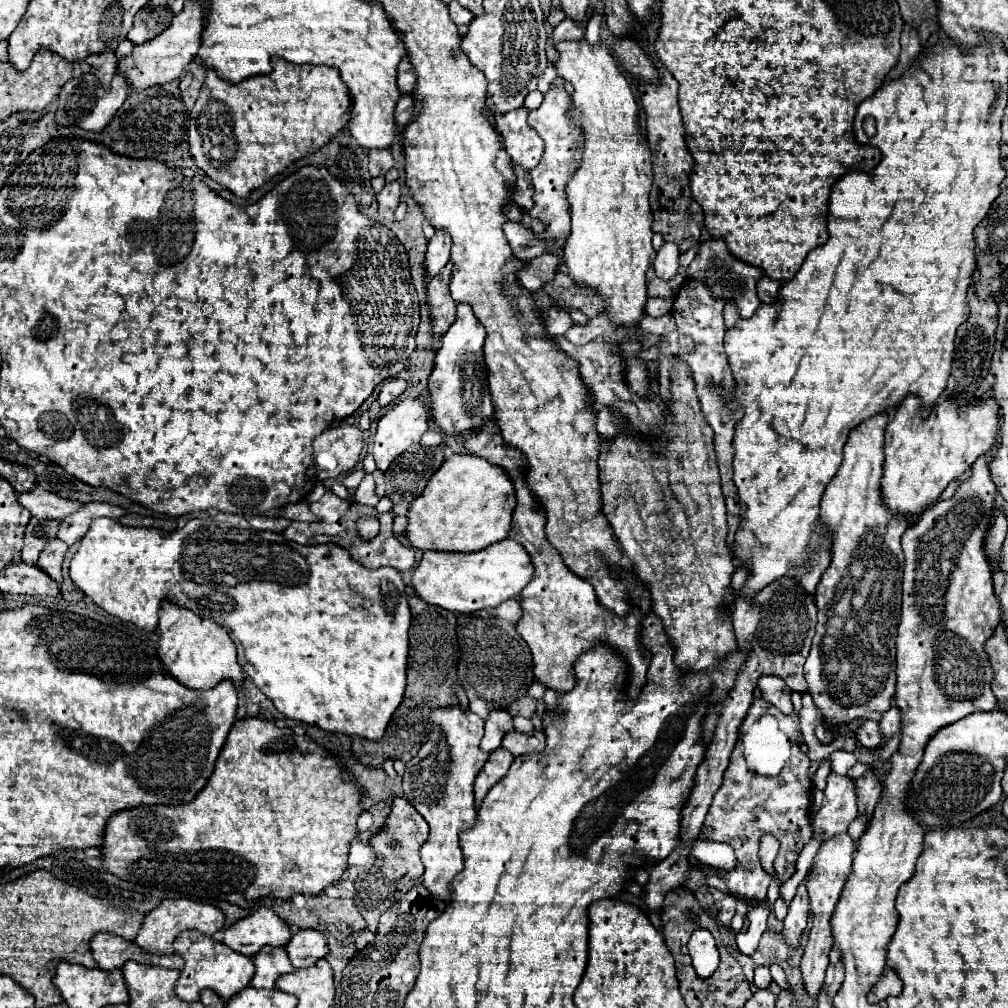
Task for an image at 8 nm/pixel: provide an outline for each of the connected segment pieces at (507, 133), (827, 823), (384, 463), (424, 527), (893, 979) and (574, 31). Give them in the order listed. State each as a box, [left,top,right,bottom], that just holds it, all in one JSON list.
[[494,108,544,170],[814,776,858,840],[372,398,430,470],[404,454,516,552],[868,968,902,1002],[552,18,584,44]]

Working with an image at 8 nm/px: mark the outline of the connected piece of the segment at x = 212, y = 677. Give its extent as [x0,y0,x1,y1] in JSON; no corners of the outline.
[158,602,244,690]

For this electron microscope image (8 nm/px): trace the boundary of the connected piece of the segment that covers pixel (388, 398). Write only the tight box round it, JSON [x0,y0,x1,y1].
[378,378,406,406]

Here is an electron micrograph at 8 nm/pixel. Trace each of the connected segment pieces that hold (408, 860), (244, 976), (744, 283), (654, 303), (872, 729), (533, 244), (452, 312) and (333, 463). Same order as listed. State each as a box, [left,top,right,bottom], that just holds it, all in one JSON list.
[[370,798,428,878],[174,930,256,1002],[686,238,762,318],[644,298,670,318],[856,720,882,748],[502,222,546,262],[426,262,456,336],[313,424,364,479]]

